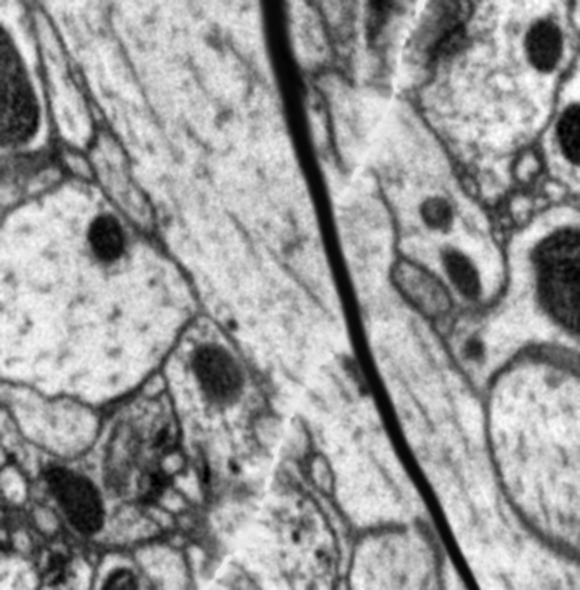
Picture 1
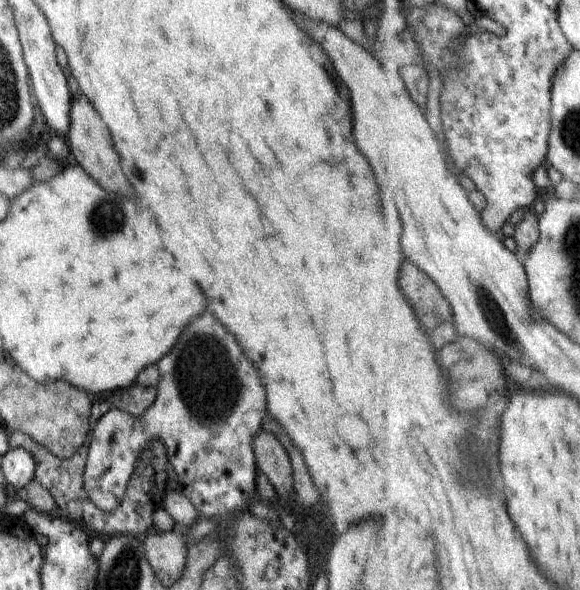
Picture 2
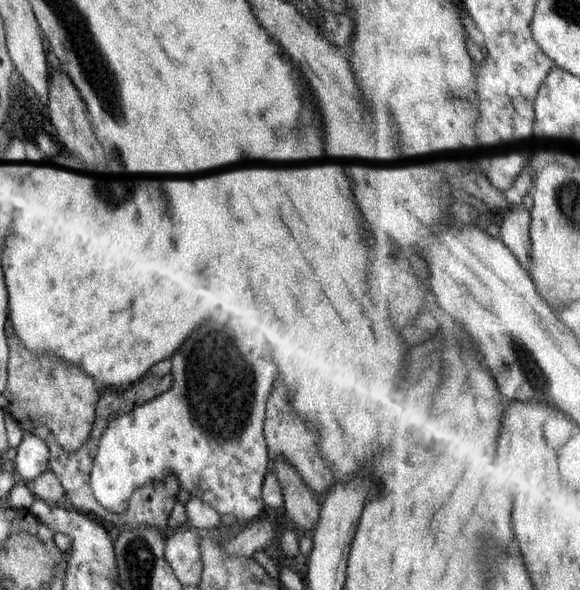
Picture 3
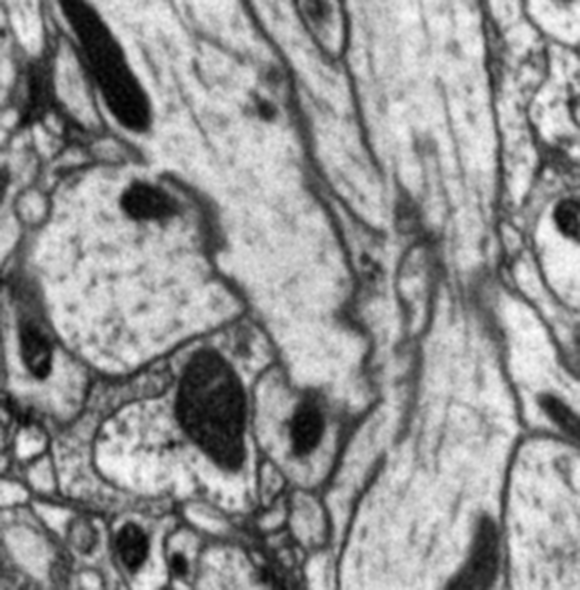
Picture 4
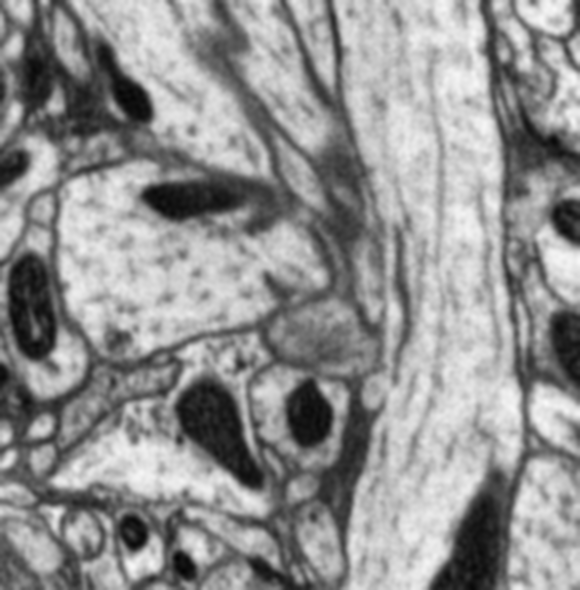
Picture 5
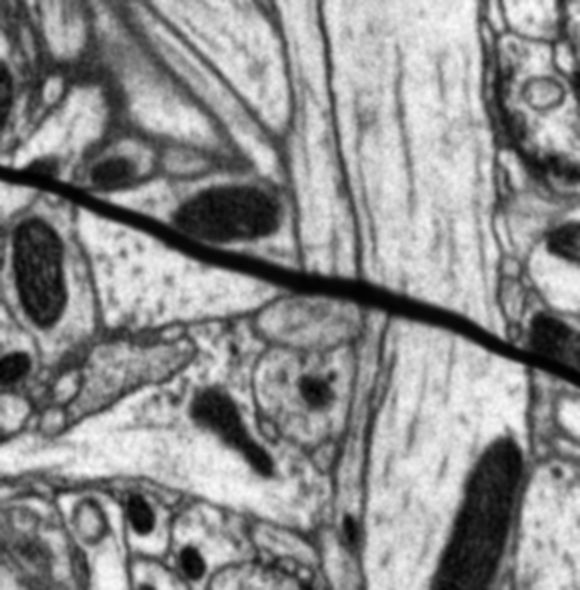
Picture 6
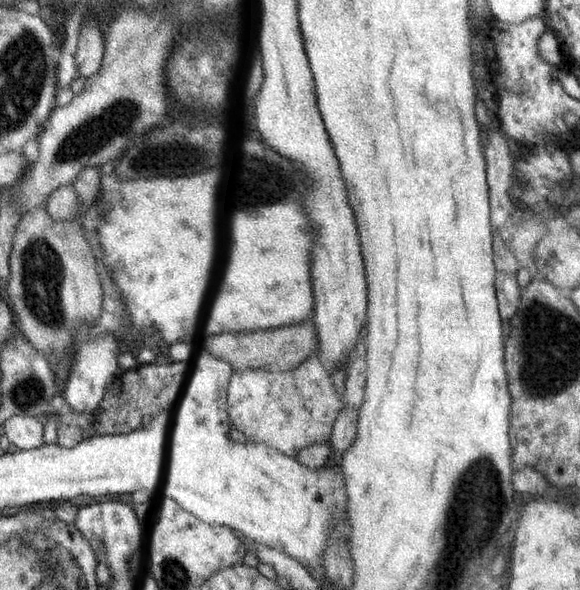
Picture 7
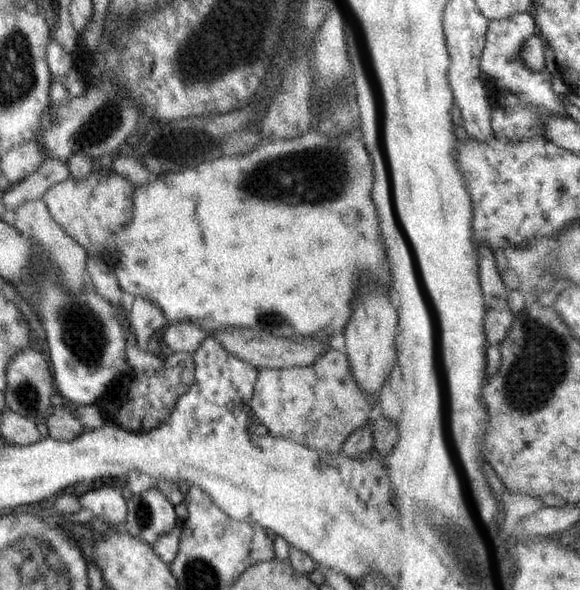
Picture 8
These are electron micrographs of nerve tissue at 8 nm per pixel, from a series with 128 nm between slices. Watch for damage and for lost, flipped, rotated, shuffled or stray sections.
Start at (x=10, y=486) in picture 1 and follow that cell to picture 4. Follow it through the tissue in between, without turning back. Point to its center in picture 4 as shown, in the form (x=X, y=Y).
(x=31, y=441)

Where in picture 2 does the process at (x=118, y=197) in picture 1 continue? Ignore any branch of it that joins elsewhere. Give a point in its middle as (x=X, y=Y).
(x=91, y=144)

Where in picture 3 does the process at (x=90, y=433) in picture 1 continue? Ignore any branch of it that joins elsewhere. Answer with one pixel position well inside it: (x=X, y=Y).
(x=43, y=391)

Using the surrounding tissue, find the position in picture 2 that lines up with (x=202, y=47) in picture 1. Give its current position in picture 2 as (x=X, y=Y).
(x=181, y=47)

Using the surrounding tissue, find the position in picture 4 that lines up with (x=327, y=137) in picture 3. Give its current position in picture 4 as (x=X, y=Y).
(x=336, y=126)

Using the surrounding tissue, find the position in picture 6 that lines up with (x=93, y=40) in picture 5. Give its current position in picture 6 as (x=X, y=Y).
(x=87, y=55)

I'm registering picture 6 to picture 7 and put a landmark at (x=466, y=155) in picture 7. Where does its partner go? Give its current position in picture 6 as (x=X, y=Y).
(x=470, y=174)

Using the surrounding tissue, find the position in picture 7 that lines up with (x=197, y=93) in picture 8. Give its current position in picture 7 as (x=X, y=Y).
(x=216, y=101)

